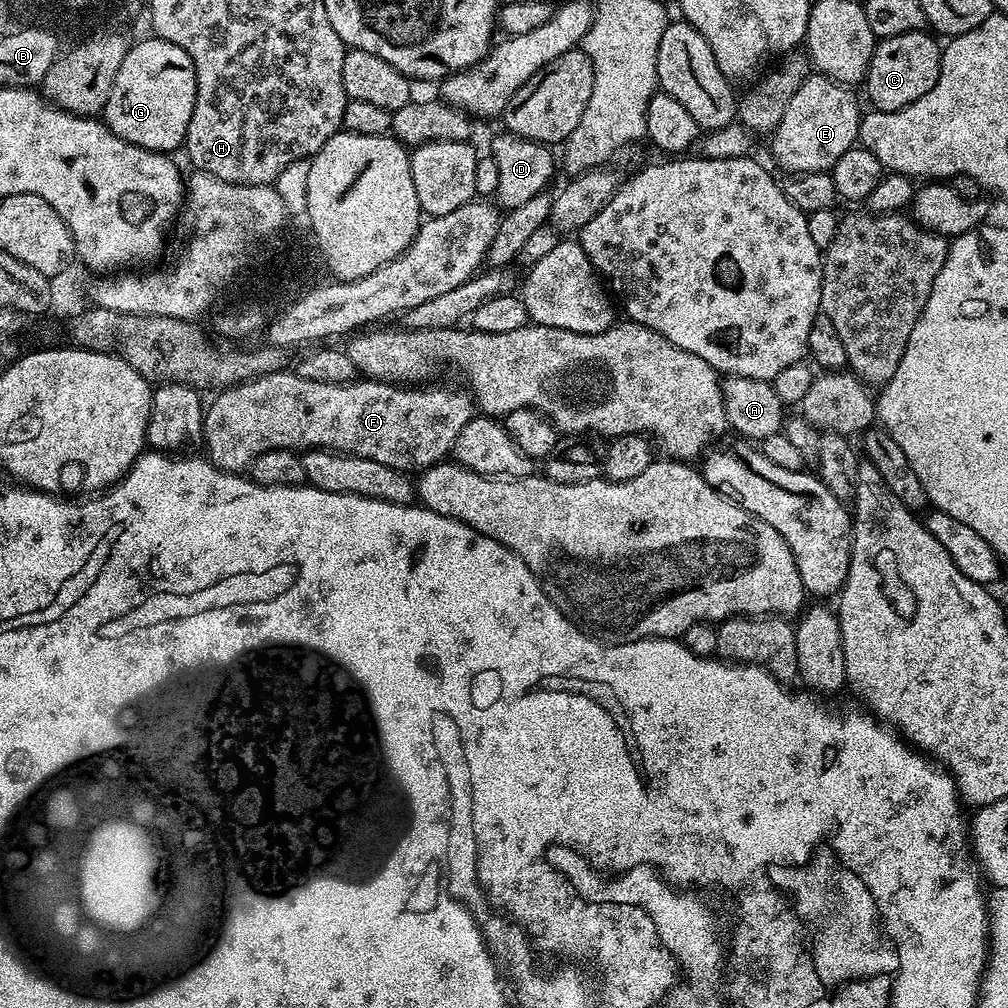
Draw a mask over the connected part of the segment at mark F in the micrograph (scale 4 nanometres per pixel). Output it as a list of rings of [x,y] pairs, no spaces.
[[[285,370],[266,374],[257,380],[251,380],[245,384],[236,384],[233,388],[225,388],[219,393],[220,396],[211,405],[207,405],[204,413],[204,442],[207,455],[217,468],[223,468],[225,472],[243,473],[251,469],[254,458],[260,454],[266,454],[266,450],[278,450],[279,448],[290,448],[293,450],[331,450],[337,454],[346,456],[357,456],[358,458],[374,458],[374,462],[382,462],[382,466],[394,466],[394,470],[419,474],[426,468],[433,468],[435,464],[441,463],[451,453],[452,446],[458,434],[462,434],[462,426],[472,419],[474,415],[473,403],[463,391],[447,392],[444,388],[432,388],[433,386],[397,386],[386,384],[382,380],[369,380],[357,378],[351,384],[327,384],[321,380],[307,380],[296,375],[295,371]]]

